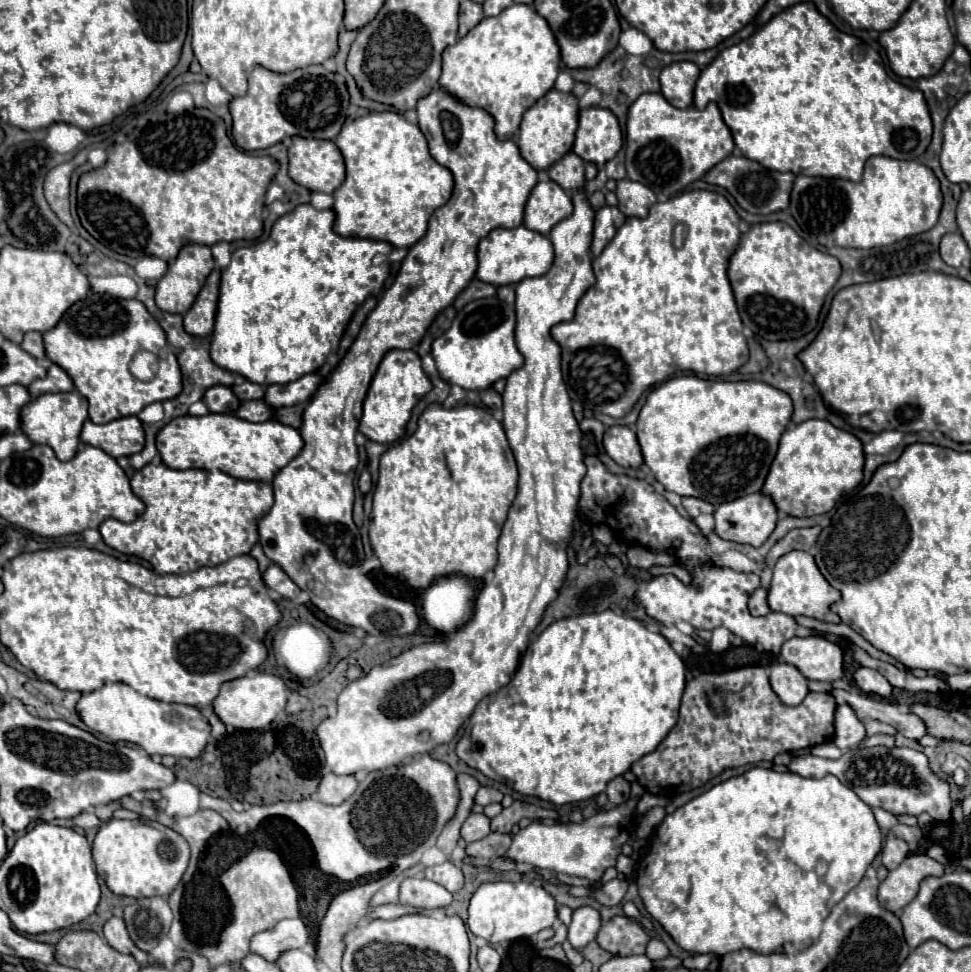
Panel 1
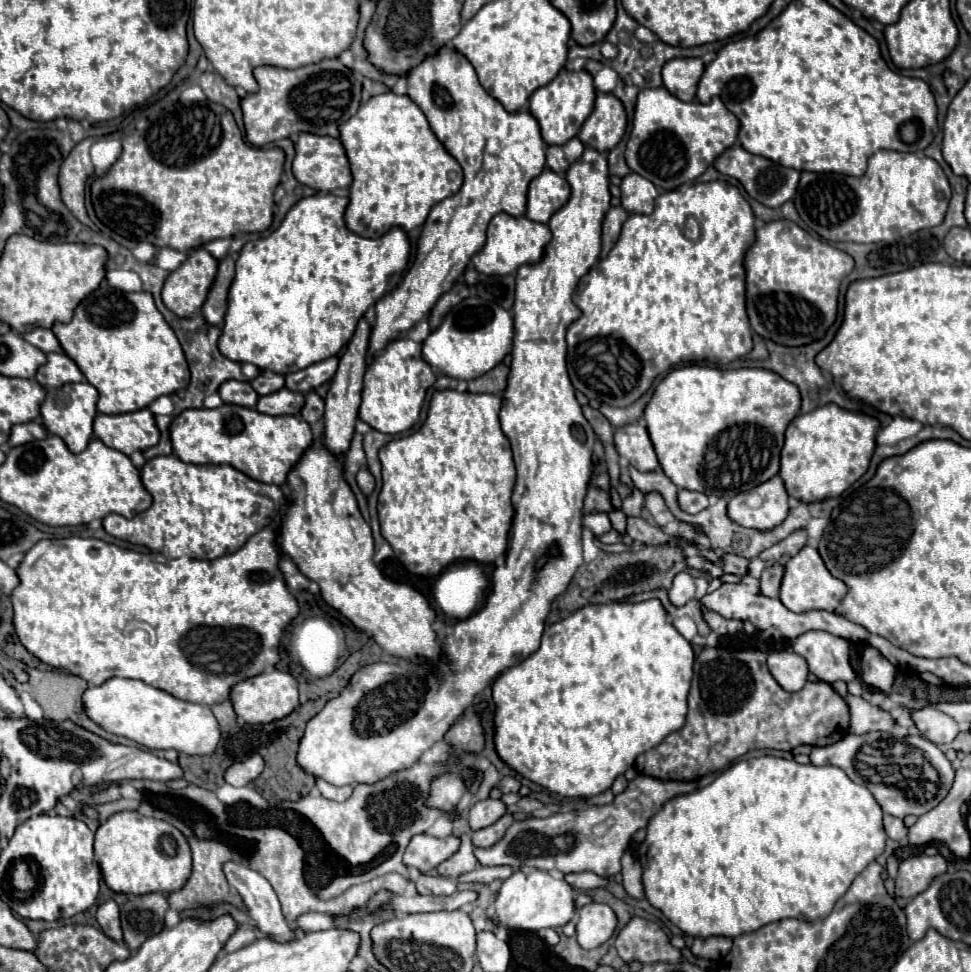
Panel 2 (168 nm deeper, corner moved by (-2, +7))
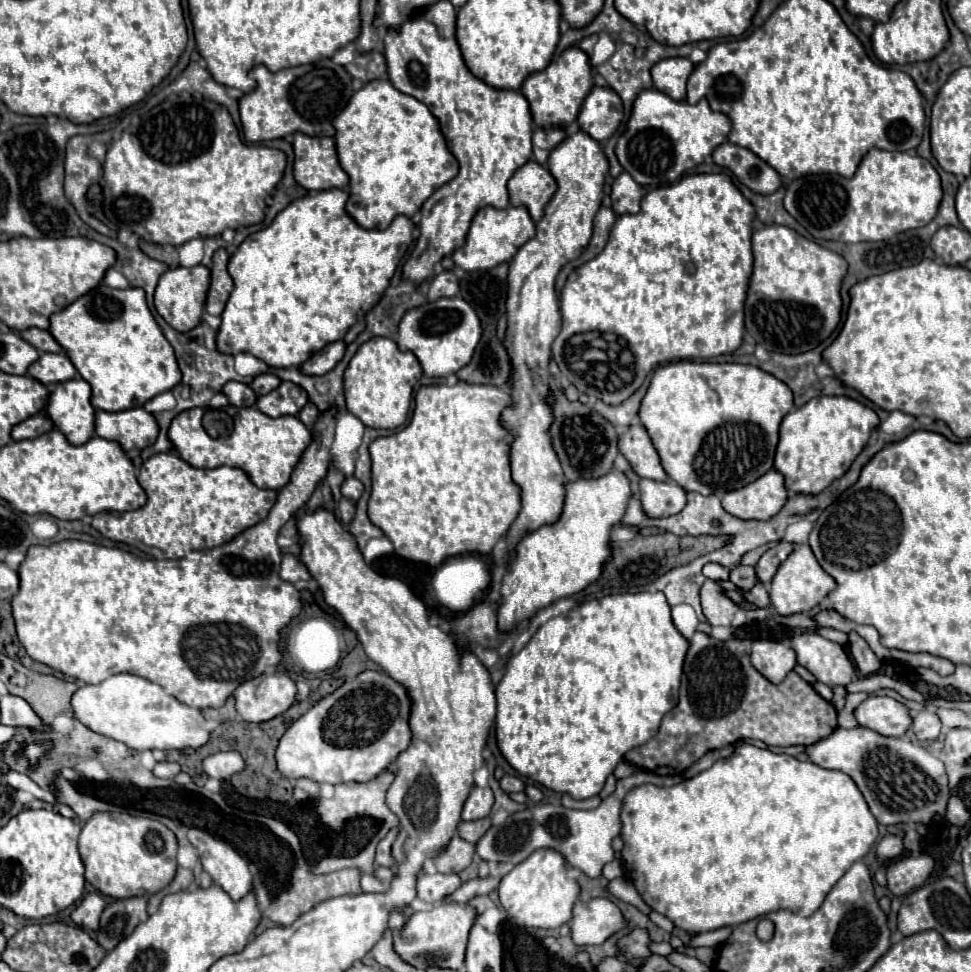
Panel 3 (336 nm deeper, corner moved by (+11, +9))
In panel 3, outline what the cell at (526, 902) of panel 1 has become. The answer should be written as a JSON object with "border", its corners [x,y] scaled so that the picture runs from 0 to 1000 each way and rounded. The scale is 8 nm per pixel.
{"border":[[[552,874],[548,877],[540,887],[531,889],[513,909],[513,922],[515,922],[515,930],[521,936],[521,942],[525,949],[540,953],[540,955],[562,955],[562,957],[573,957],[579,951],[585,951],[589,947],[589,932],[595,924],[595,909],[593,905],[587,905],[583,899],[583,887],[579,883],[579,879],[575,879],[573,874]]]}

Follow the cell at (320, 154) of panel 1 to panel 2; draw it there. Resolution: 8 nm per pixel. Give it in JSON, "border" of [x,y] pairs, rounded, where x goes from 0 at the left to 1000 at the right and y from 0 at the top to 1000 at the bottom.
{"border":[[[308,138],[308,144],[304,146],[306,160],[302,165],[302,179],[310,189],[316,189],[318,193],[326,198],[343,198],[343,195],[357,195],[361,191],[361,175],[359,165],[355,160],[353,148],[347,142],[341,140],[324,140],[324,138]]]}

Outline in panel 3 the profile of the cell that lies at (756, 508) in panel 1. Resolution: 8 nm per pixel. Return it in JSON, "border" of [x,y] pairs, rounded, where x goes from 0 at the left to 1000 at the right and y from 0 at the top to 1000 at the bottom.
{"border":[[[799,484],[744,512],[744,523],[764,535],[793,535],[809,516],[807,492]]]}

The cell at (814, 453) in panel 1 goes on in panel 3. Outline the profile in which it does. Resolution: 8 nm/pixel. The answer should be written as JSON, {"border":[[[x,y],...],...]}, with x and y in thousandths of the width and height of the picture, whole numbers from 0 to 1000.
{"border":[[[869,407],[836,409],[809,426],[803,436],[803,455],[797,469],[797,481],[807,490],[809,504],[840,510],[859,494],[867,492],[892,459],[904,434],[898,420]]]}

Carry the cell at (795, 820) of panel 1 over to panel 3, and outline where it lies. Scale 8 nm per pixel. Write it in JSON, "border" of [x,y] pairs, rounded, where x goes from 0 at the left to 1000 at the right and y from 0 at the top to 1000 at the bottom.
{"border":[[[764,765],[758,770],[758,774],[752,780],[739,782],[733,790],[717,796],[715,800],[709,800],[696,809],[674,809],[674,807],[661,807],[643,821],[641,829],[641,856],[643,864],[641,872],[641,885],[643,885],[643,895],[645,901],[651,905],[655,912],[657,920],[661,926],[676,938],[684,940],[686,944],[692,947],[694,953],[711,959],[711,961],[721,961],[746,953],[760,953],[764,949],[783,944],[791,938],[809,934],[809,936],[826,936],[826,942],[838,940],[842,932],[849,928],[851,920],[855,914],[867,903],[867,899],[886,883],[890,883],[896,874],[896,870],[904,862],[904,846],[898,840],[888,815],[880,807],[880,802],[863,792],[851,792],[844,790],[836,784],[824,784],[812,776],[797,776],[793,772],[785,772],[772,765]]]}

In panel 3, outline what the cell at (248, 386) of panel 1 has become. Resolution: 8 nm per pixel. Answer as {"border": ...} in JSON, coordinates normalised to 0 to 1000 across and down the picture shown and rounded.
{"border":[[[266,385],[266,387],[260,391],[257,399],[262,401],[264,407],[270,407],[270,405],[276,405],[278,401],[282,401],[288,393],[290,393],[290,391],[288,391],[286,387],[282,387],[282,385]]]}

